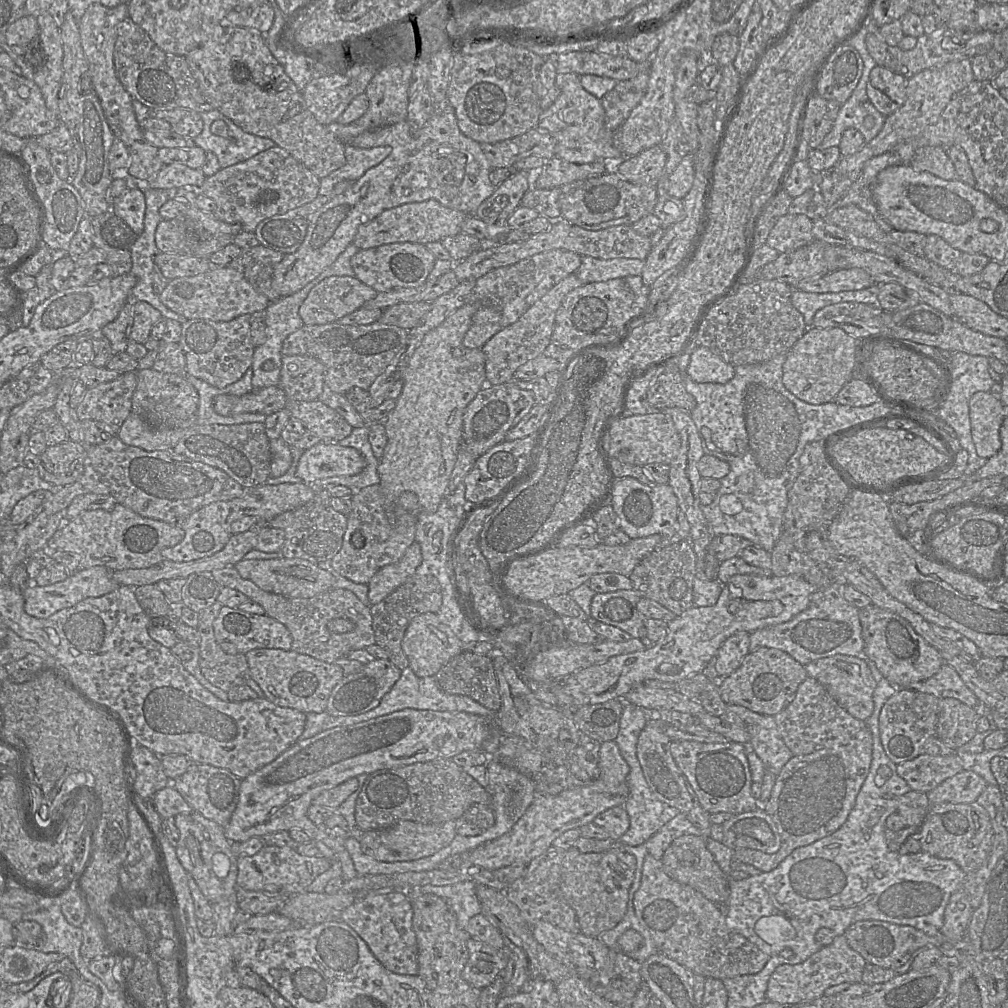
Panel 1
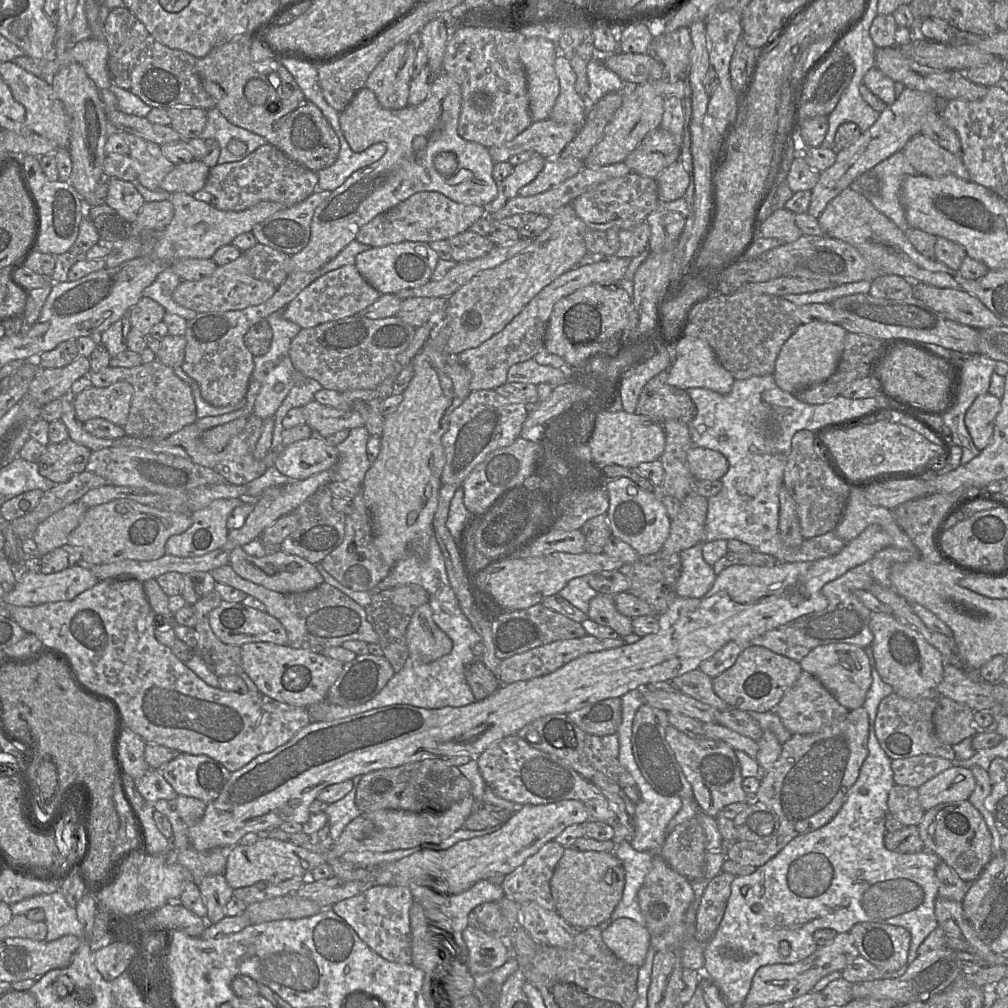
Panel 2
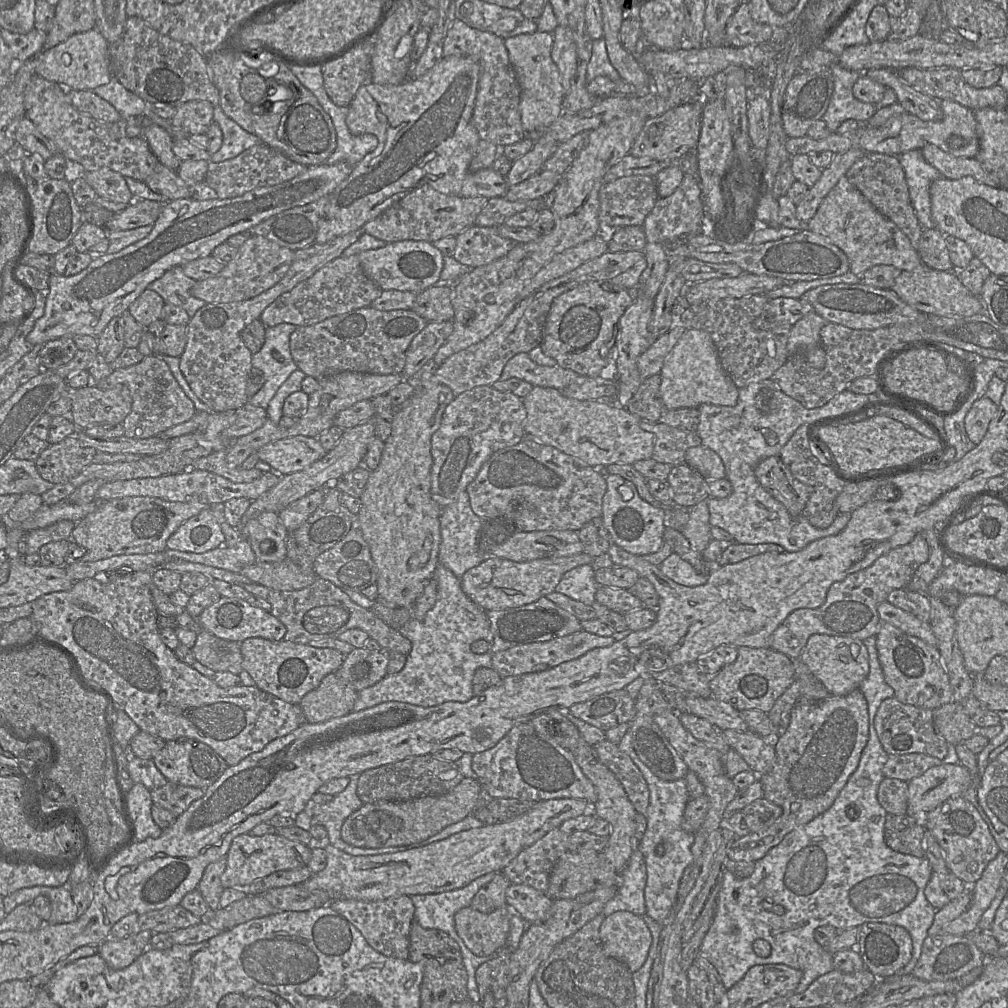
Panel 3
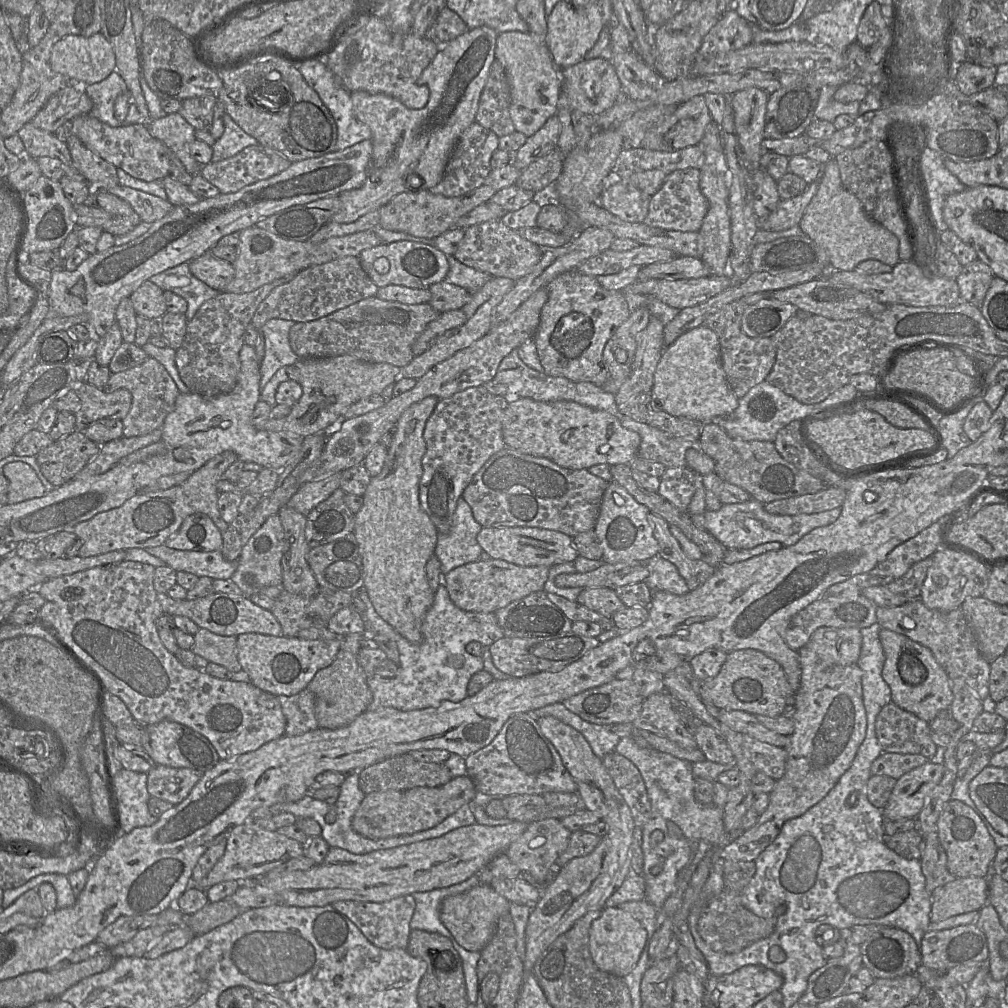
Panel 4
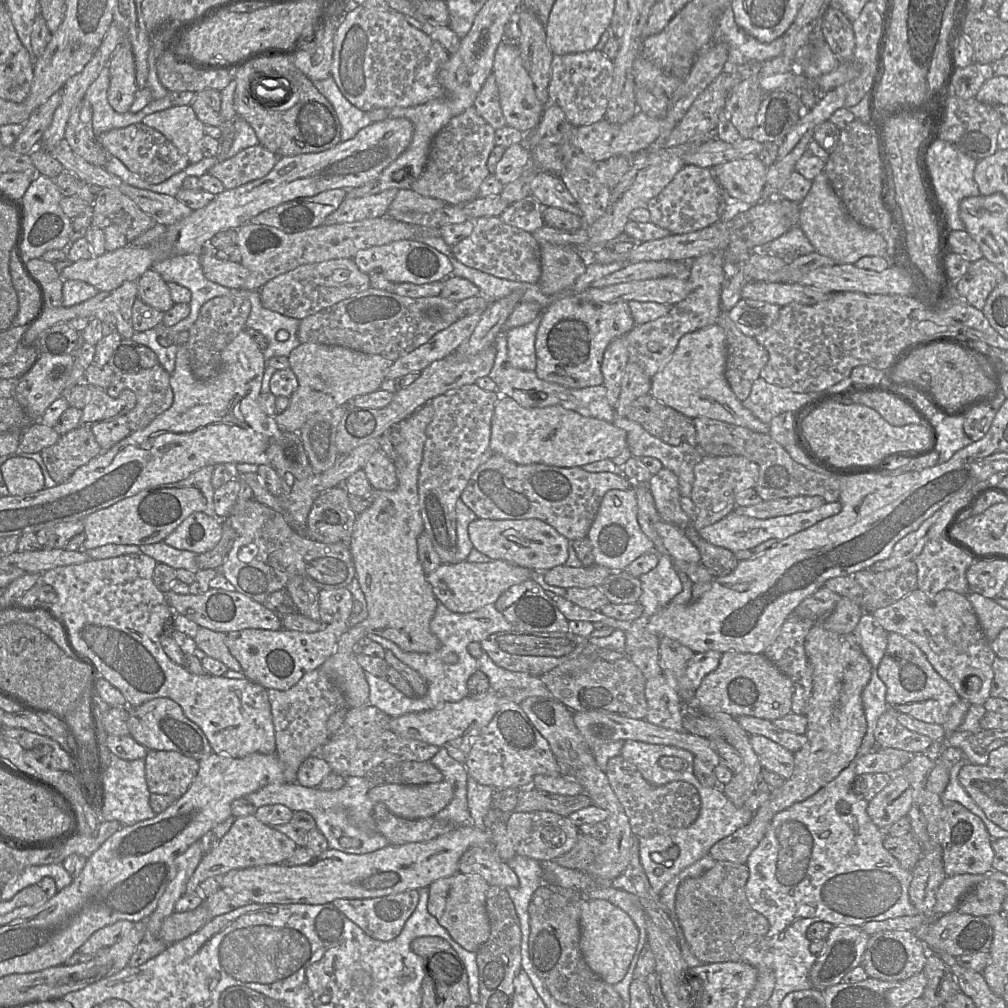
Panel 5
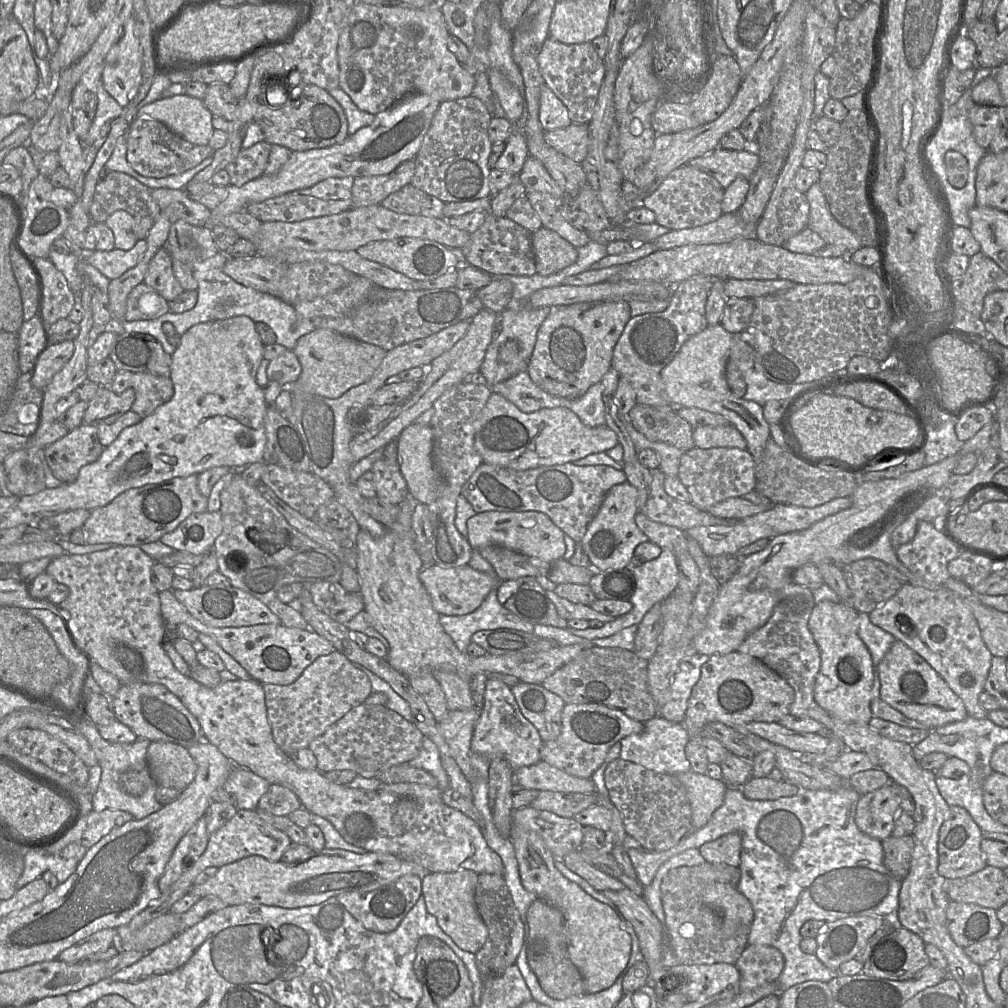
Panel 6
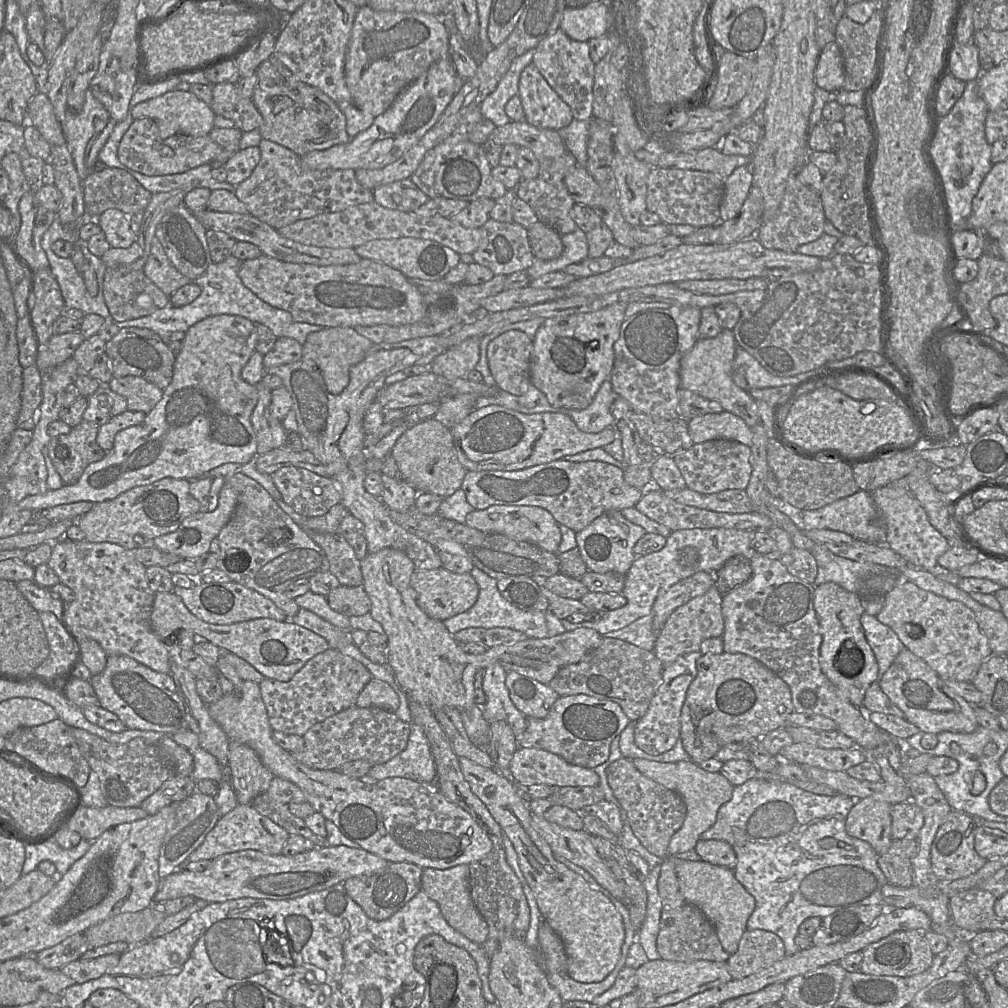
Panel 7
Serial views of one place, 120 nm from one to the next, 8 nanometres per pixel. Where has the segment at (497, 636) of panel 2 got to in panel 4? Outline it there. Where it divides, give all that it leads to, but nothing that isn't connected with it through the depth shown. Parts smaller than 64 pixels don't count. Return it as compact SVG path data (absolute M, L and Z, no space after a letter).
M544 590L533 592L522 599L515 600L498 609L495 614L506 637L547 637L572 631L573 622L548 599Z

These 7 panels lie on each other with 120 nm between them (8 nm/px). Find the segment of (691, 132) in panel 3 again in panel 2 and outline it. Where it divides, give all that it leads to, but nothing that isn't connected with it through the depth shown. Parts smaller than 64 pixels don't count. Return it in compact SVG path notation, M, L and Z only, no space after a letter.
M661 127L649 132L623 161L631 170L656 179L668 166L680 160L681 146Z

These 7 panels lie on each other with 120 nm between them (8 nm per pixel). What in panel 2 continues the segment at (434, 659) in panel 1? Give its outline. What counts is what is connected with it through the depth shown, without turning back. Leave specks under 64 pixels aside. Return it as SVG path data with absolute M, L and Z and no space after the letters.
M429 603L419 606L407 626L406 640L409 655L430 663L449 654L453 648L452 640L433 620Z

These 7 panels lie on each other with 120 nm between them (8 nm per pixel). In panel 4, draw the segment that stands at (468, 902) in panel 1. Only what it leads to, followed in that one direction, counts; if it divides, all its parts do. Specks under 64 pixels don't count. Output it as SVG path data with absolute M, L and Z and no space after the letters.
M473 875L459 884L412 894L415 900L415 909L410 921L411 930L438 933L449 940L455 939L440 921L441 903L445 898L464 893L478 884L480 884L479 875Z

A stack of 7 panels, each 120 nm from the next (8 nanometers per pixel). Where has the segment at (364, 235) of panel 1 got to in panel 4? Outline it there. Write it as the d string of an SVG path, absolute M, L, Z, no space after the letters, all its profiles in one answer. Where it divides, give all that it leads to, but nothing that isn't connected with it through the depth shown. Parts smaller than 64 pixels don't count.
M485 183L462 196L456 197L434 194L429 190L405 191L394 196L379 209L379 225L386 230L405 232L433 240L449 229L456 227L461 216L488 202L495 193L496 190Z

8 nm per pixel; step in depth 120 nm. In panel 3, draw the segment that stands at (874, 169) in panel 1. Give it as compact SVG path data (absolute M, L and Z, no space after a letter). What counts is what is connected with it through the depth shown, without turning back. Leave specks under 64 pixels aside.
M913 149L898 156L904 169L909 197L916 217L923 229L935 228L931 215L930 185L943 175L923 157L921 149Z

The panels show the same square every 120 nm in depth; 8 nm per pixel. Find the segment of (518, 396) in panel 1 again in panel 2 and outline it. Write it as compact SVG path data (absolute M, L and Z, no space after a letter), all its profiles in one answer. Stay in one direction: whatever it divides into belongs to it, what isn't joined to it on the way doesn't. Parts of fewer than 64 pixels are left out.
M496 389L472 391L449 417L449 428L442 436L445 465L441 474L442 484L460 487L471 471L486 456L502 447L511 445L524 431L524 423L531 406L513 402Z

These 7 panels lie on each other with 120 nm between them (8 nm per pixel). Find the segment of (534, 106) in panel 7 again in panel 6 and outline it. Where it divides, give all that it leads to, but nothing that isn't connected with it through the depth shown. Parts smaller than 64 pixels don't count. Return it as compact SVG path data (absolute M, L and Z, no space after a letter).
M545 83L541 87L539 119L544 131L565 128L572 123L567 107Z

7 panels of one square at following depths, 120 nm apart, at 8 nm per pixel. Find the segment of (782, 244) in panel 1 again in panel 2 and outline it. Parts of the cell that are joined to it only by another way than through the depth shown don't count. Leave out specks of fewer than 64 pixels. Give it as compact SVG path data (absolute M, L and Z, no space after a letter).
M786 207L774 211L760 224L761 236L792 243L801 237L802 232L795 223L795 213Z

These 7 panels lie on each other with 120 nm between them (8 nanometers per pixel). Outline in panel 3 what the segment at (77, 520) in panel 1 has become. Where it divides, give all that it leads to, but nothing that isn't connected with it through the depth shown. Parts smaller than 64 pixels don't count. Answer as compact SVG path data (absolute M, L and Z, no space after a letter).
M122 497L110 501L99 501L97 508L76 523L71 540L85 548L81 562L93 562L116 555L123 554L149 554L163 552L166 549L166 542L176 529L186 520L197 515L204 508L210 508L217 518L224 534L224 545L233 546L242 538L245 538L241 531L232 527L225 519L223 504L205 504L199 500L186 500L184 502L167 501L157 497Z

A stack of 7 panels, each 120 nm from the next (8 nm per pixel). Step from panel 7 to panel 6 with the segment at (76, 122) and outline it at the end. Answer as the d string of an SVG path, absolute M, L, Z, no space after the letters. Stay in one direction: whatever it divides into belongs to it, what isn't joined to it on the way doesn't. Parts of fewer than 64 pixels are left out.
M102 80L99 81L96 95L97 108L95 116L88 134L81 140L84 155L85 149L88 147L88 145L91 145L96 139L106 137L109 130L109 124L118 118L123 111L123 107L121 107L105 90Z

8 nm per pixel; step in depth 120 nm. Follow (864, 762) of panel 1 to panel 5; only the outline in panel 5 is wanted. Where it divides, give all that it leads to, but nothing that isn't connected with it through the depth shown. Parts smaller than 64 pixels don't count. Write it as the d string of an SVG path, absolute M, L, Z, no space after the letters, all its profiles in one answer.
M822 620L816 621L807 634L805 652L812 666L813 686L804 713L807 719L806 742L794 753L792 776L781 787L771 790L769 799L748 824L711 847L709 855L716 861L745 864L765 836L775 814L815 794L856 758L867 731L861 695L871 677L870 662L853 633L830 631L822 625Z

